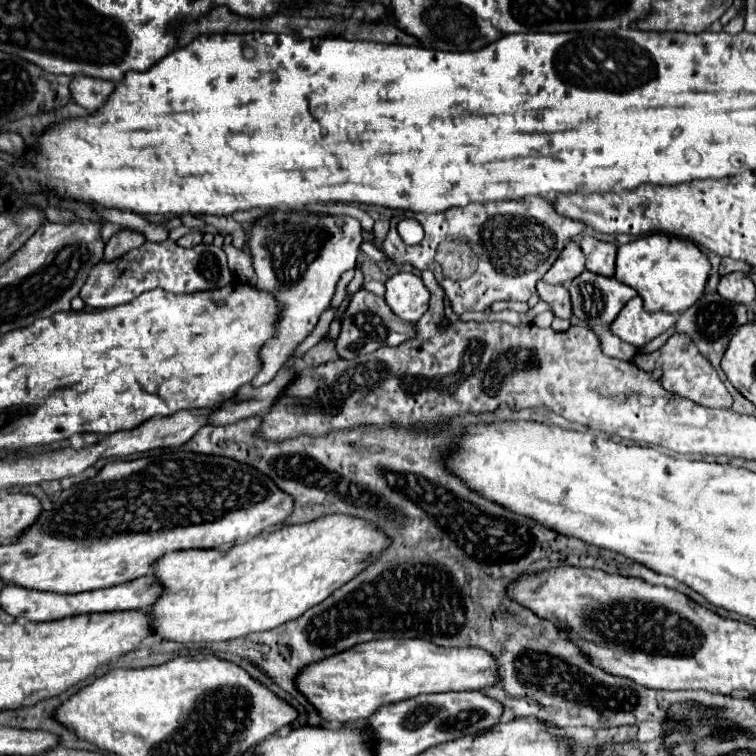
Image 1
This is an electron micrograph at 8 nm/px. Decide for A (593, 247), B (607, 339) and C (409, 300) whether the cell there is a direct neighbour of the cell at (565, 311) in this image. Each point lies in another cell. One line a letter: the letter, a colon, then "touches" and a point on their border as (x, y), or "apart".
A: apart
B: apart
C: apart

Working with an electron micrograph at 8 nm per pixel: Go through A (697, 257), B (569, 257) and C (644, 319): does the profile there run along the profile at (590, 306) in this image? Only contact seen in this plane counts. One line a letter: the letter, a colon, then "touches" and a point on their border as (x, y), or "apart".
A: touches (627, 284)
B: touches (575, 277)
C: touches (621, 309)

